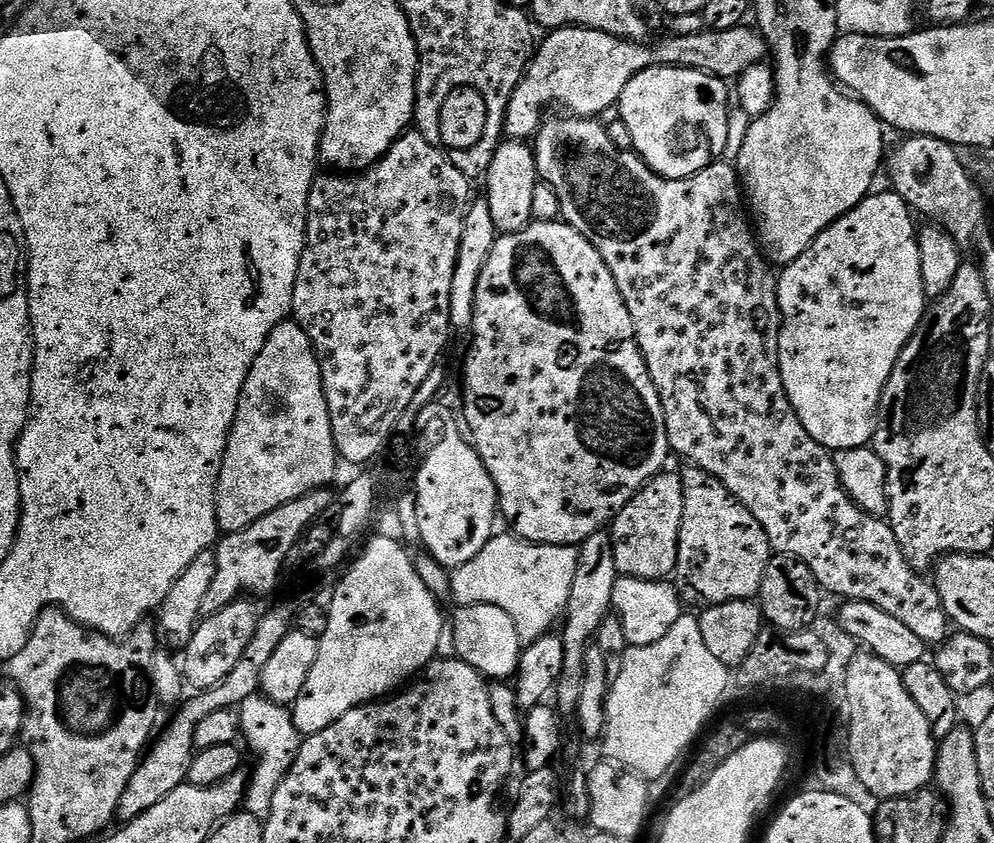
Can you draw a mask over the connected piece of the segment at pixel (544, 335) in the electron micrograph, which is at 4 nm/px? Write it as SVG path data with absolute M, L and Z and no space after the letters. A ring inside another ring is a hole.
M533 222L527 228L520 232L505 232L497 235L494 246L490 250L490 258L486 262L486 266L482 266L482 274L478 282L478 290L476 291L476 306L474 308L474 318L472 319L472 327L470 329L472 335L472 349L468 352L468 361L464 364L464 420L468 423L467 431L470 433L471 439L476 445L476 452L484 460L484 465L488 473L492 475L492 480L496 483L498 493L498 508L508 519L508 524L513 533L522 540L529 540L532 544L549 544L550 546L566 546L567 548L579 546L583 544L586 538L590 538L595 532L607 529L620 511L627 506L643 490L648 483L665 471L664 464L670 457L670 449L668 447L668 431L666 430L666 422L664 421L664 407L660 405L660 395L654 386L654 382L648 373L648 367L644 361L644 356L640 353L640 348L636 344L636 327L630 318L630 310L624 305L622 294L618 290L618 286L614 282L614 274L610 274L610 270L606 266L606 262L598 254L595 246L578 230L574 230L568 224L563 222L553 222L551 224L542 224Z

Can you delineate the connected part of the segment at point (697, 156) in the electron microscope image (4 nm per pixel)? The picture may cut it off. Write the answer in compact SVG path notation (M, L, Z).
M657 66L642 70L634 78L630 78L626 90L620 96L618 113L620 112L621 118L624 119L624 128L628 131L629 138L632 139L633 146L631 145L631 147L634 149L635 155L647 162L655 175L662 176L665 180L684 180L688 176L697 176L706 166L710 166L717 158L724 156L726 134L728 133L728 113L730 111L730 105L728 105L728 88L729 85L725 81L705 72L694 70L693 68L661 68Z

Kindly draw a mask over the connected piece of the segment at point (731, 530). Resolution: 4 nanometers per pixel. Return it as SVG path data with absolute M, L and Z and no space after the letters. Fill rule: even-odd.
M695 466L685 469L684 513L675 570L683 591L693 592L705 605L752 600L774 555L766 530L718 478Z

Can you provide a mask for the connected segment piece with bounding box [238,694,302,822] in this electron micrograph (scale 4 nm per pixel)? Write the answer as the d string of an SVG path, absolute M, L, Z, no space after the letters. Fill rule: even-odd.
M263 694L246 698L244 704L239 705L240 730L243 739L248 739L252 752L256 755L256 769L250 772L250 781L244 794L243 807L261 822L267 820L270 806L274 802L274 794L278 786L292 771L292 764L300 752L302 735L296 729L292 716L283 704L276 704Z

